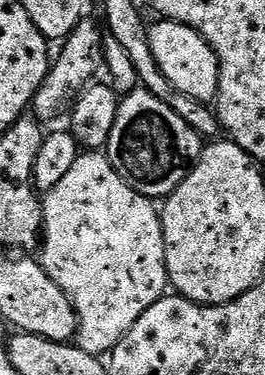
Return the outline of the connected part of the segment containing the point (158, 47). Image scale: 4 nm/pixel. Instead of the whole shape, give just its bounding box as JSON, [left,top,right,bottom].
[146,19,218,102]

